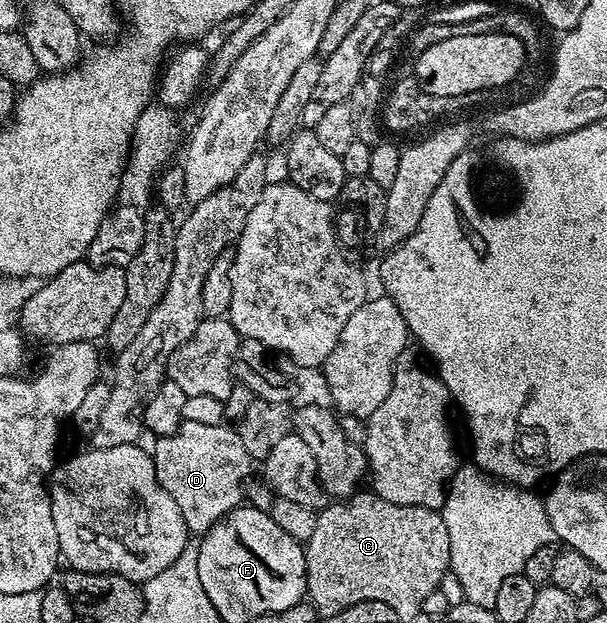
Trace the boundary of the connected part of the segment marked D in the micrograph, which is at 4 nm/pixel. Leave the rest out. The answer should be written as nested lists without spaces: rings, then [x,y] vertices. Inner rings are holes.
[[[191,420],[183,421],[180,428],[178,428],[172,435],[162,436],[157,438],[154,442],[154,449],[152,448],[151,457],[154,460],[154,470],[157,473],[157,481],[166,491],[168,495],[172,496],[172,499],[175,500],[176,505],[180,508],[180,513],[184,517],[185,525],[187,530],[195,535],[201,535],[211,528],[220,518],[225,517],[233,509],[237,509],[239,505],[243,502],[246,486],[244,487],[244,481],[247,479],[252,465],[254,465],[254,459],[248,455],[248,451],[245,450],[244,441],[240,438],[238,431],[230,425],[221,424],[206,424],[206,423],[197,423]]]

